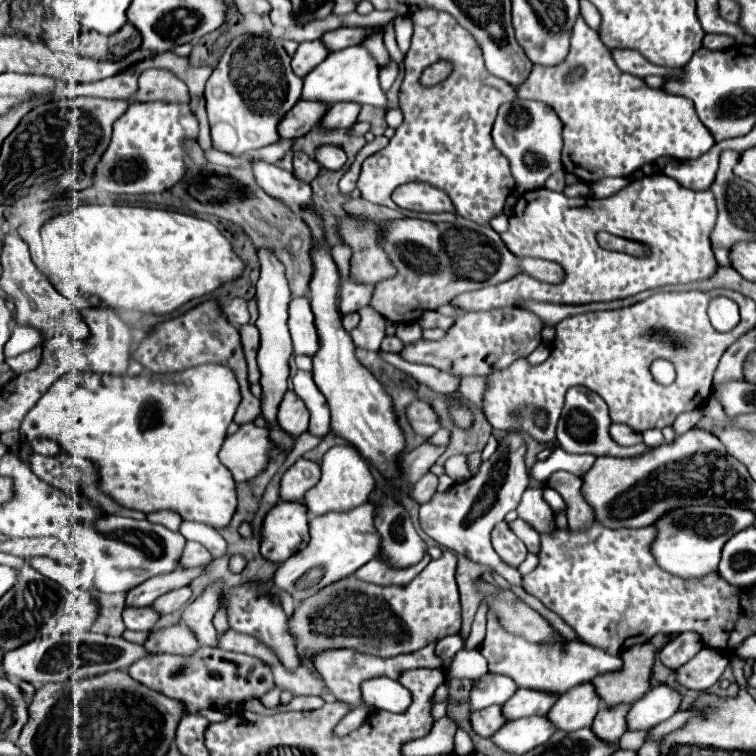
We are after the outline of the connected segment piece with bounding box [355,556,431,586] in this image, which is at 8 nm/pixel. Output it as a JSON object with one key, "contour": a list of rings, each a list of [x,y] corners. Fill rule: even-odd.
{"contour":[[[377,556],[369,564],[361,566],[355,572],[355,576],[361,578],[361,580],[367,580],[367,582],[373,582],[373,584],[381,584],[381,586],[387,586],[387,584],[407,584],[425,568],[425,564],[429,560],[431,560],[429,556],[423,556],[421,562],[417,562],[417,564],[409,566],[409,568],[397,570],[397,568],[389,566],[383,556]]]}

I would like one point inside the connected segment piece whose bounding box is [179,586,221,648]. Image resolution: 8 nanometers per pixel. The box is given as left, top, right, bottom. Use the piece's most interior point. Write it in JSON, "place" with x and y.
{"place":[198,616]}

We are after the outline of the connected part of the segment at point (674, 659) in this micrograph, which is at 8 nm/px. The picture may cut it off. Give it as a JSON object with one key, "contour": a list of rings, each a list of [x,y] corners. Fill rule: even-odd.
{"contour":[[[683,632],[671,638],[661,648],[659,658],[669,670],[677,670],[681,668],[681,664],[687,664],[701,648],[703,648],[703,642],[701,642],[701,636],[697,636],[697,632]]]}

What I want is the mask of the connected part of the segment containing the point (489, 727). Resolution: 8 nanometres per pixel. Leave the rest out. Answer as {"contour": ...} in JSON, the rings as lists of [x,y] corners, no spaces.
{"contour":[[[491,706],[491,708],[485,708],[485,710],[473,712],[471,724],[473,724],[473,730],[479,736],[485,736],[485,738],[493,736],[493,732],[497,732],[505,724],[503,706]]]}

